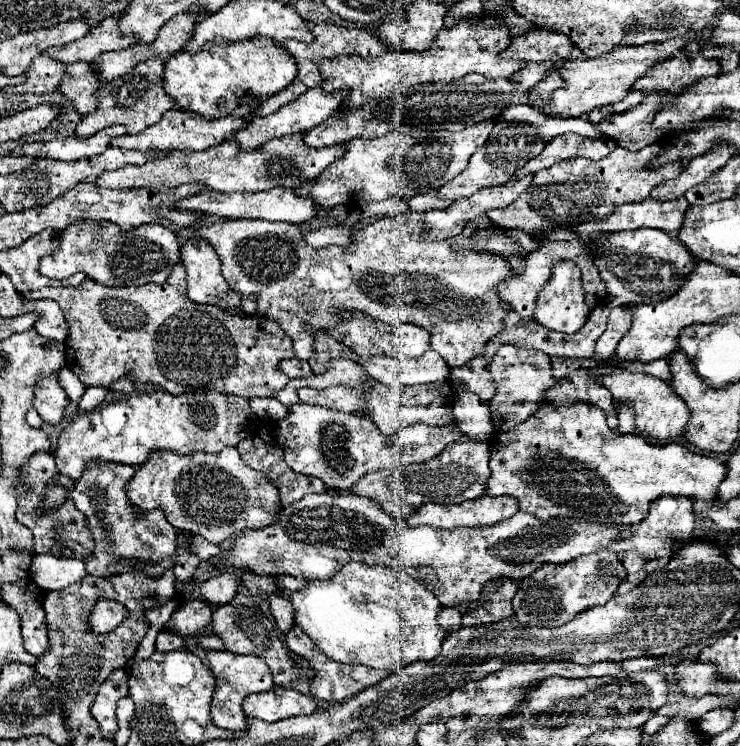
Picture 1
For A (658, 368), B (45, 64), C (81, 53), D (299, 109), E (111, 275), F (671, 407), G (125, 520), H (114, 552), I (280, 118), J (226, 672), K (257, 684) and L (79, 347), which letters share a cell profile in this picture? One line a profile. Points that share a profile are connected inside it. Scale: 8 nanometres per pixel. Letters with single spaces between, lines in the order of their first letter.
A
B
C
D I
E
F
G H
J K
L

